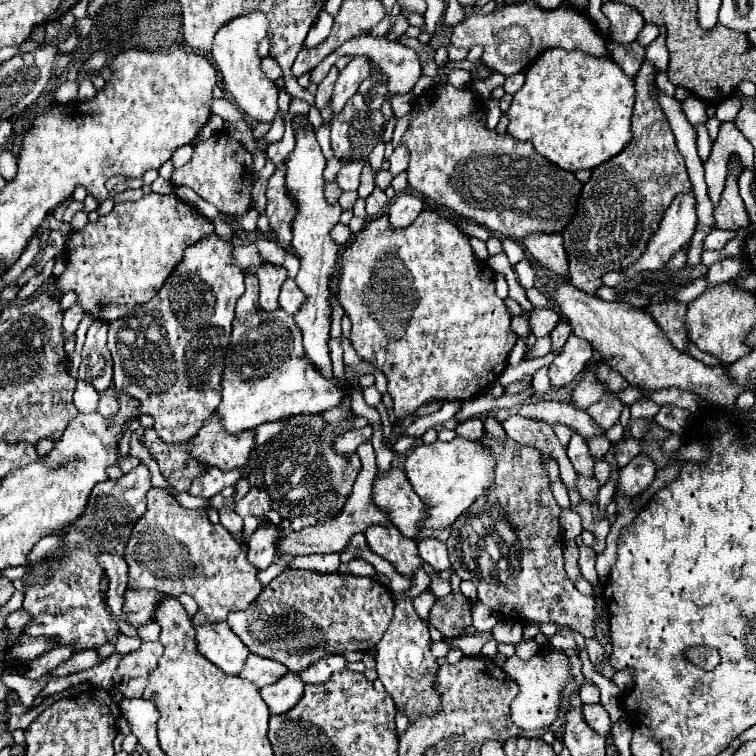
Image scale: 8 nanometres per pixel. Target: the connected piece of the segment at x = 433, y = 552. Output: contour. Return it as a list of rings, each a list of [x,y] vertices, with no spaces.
[[[422,539],[418,541],[418,549],[420,549],[420,557],[432,565],[438,573],[444,569],[450,569],[450,561],[448,561],[448,551],[446,545],[438,539]]]

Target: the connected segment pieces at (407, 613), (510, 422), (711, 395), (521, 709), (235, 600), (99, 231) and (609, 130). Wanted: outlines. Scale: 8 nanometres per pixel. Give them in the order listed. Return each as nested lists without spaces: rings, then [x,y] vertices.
[[[400,599],[394,607],[392,623],[388,625],[382,641],[376,645],[376,671],[378,679],[394,699],[396,707],[402,707],[408,719],[420,715],[422,711],[434,711],[438,707],[438,695],[434,695],[434,675],[438,665],[430,653],[430,635],[428,635],[428,621],[420,619],[412,599]]]
[[[512,415],[504,421],[504,431],[516,443],[536,447],[544,455],[554,457],[560,465],[560,475],[562,475],[564,485],[568,489],[578,489],[578,475],[576,475],[576,471],[574,471],[574,467],[566,455],[566,449],[558,443],[558,439],[554,439],[552,427],[546,421]]]
[[[546,277],[546,291],[554,301],[558,301],[562,317],[570,319],[572,331],[582,339],[590,341],[600,357],[608,361],[612,369],[616,369],[630,385],[642,387],[648,391],[658,391],[666,387],[678,387],[692,391],[708,401],[718,401],[718,405],[726,407],[736,401],[736,397],[744,391],[744,387],[732,383],[726,375],[726,367],[708,367],[688,353],[680,353],[658,327],[658,323],[644,311],[624,303],[624,301],[604,301],[600,297],[588,295],[568,281],[554,281]]]
[[[542,645],[536,651],[536,655],[530,657],[528,661],[524,661],[516,655],[508,657],[502,669],[506,671],[506,675],[510,675],[518,683],[518,689],[520,689],[518,695],[514,697],[514,701],[510,703],[510,717],[512,717],[514,725],[518,725],[520,729],[526,729],[526,731],[550,727],[558,719],[564,687],[574,681],[574,675],[570,671],[570,657],[562,649]]]
[[[150,487],[146,501],[146,513],[134,523],[126,543],[124,559],[128,563],[128,589],[156,589],[174,597],[182,593],[192,595],[198,603],[198,613],[192,617],[196,627],[226,621],[228,613],[232,611],[246,611],[246,607],[262,593],[262,583],[258,581],[254,567],[250,567],[246,561],[246,551],[242,551],[242,547],[230,539],[230,531],[226,531],[220,523],[210,523],[206,509],[186,509],[160,487]]]
[[[148,193],[140,201],[116,203],[110,215],[98,217],[98,221],[88,223],[82,231],[72,233],[66,245],[68,267],[56,279],[56,287],[60,293],[76,291],[84,311],[88,311],[96,319],[114,321],[118,317],[124,317],[134,307],[154,299],[162,289],[166,277],[176,269],[176,265],[180,265],[184,251],[212,233],[214,233],[214,223],[206,219],[198,209],[184,203],[178,195]]]
[[[558,47],[544,51],[528,69],[524,87],[514,93],[512,105],[506,111],[506,131],[514,139],[530,141],[534,149],[554,165],[576,173],[580,169],[594,169],[624,149],[624,145],[630,141],[632,109],[634,79],[626,77],[618,63],[612,59],[594,59],[594,55],[586,55],[578,49],[562,51],[562,47]]]

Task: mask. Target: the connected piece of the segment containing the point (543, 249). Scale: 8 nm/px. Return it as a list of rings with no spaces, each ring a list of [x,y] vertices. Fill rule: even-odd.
[[[528,235],[524,243],[526,251],[536,263],[550,269],[558,277],[568,277],[568,255],[562,235]]]

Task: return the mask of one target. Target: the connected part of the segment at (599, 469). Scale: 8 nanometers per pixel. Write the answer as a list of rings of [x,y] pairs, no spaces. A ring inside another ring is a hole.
[[[593,458],[593,461],[594,478],[600,483],[600,487],[603,487],[609,480],[612,467],[606,460]]]

